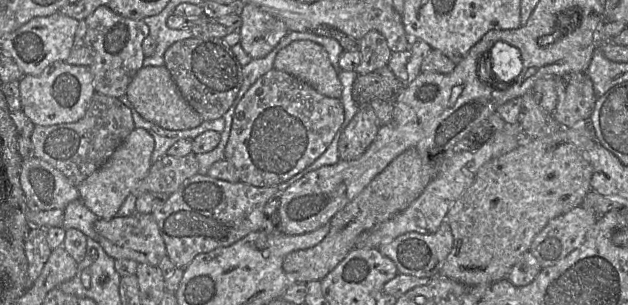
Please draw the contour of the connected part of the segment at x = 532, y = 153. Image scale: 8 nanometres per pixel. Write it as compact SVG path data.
M588 122L573 128L561 128L539 139L526 139L513 151L485 163L471 186L446 215L445 221L451 227L454 245L438 275L471 286L505 279L519 258L529 251L536 235L552 219L583 203L591 190L593 174L586 150L595 141Z

